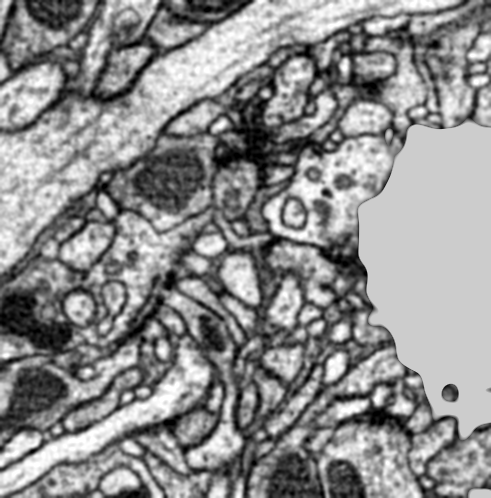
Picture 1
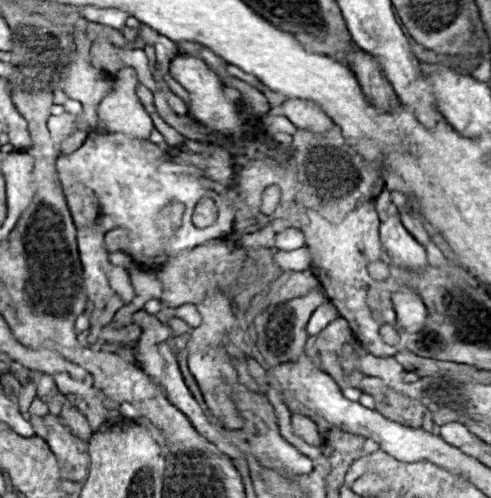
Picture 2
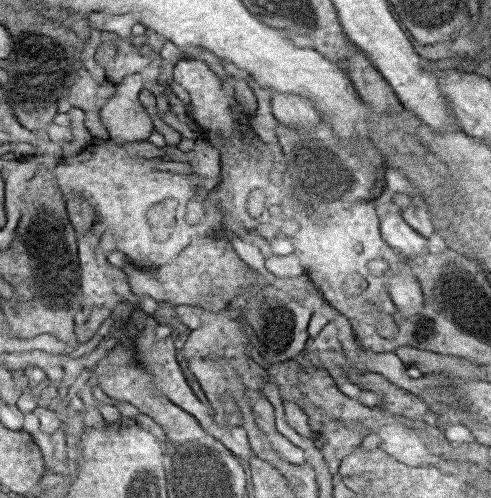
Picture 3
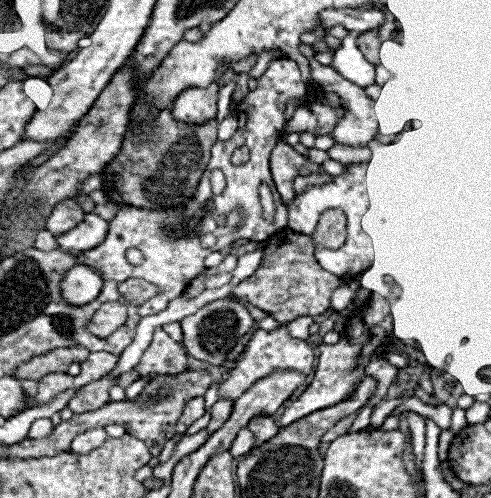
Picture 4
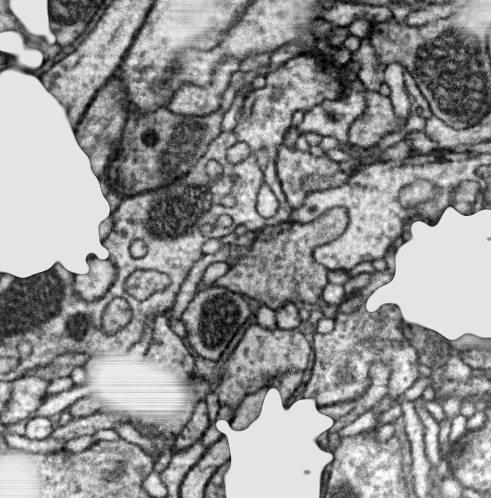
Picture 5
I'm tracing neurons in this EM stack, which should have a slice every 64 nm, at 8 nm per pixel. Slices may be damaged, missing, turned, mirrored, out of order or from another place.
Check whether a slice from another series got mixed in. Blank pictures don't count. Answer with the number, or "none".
none

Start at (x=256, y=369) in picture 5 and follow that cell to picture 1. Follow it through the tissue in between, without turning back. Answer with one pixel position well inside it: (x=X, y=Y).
(x=281, y=312)

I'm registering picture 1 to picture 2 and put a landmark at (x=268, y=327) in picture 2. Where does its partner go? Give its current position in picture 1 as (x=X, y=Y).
(x=223, y=330)

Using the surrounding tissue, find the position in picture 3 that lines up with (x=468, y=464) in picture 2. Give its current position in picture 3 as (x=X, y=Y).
(x=475, y=471)

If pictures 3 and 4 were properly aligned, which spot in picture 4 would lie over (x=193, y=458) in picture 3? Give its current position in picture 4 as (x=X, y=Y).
(x=289, y=462)

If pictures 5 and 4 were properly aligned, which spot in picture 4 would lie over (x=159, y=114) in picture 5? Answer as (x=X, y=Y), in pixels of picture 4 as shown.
(x=162, y=115)

